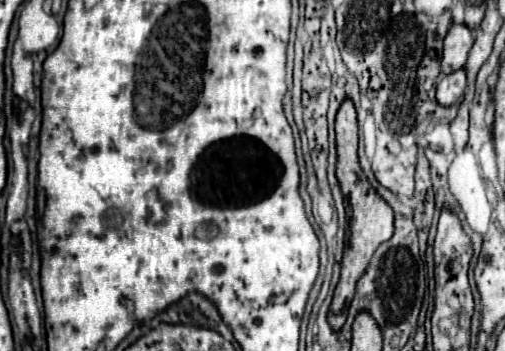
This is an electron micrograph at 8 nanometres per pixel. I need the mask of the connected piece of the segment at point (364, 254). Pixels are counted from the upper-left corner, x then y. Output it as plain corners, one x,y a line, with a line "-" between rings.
347,97
339,111
337,111
337,121
335,121
335,133
337,133
337,179
341,183
341,191
351,207
349,213
349,233
347,233
347,245
345,245
345,253
343,253
343,261
341,261
341,279
337,283
335,295
333,295
333,303
329,309
329,323
333,329
341,329
345,319
347,319
347,309
349,303
355,295
355,287
357,281
361,279
361,275
365,273
375,249
391,239
395,227
393,227
393,209
389,207
389,203
371,187
371,183
367,181
361,165
359,165
359,157
357,157
357,113
355,113
355,105
353,101

